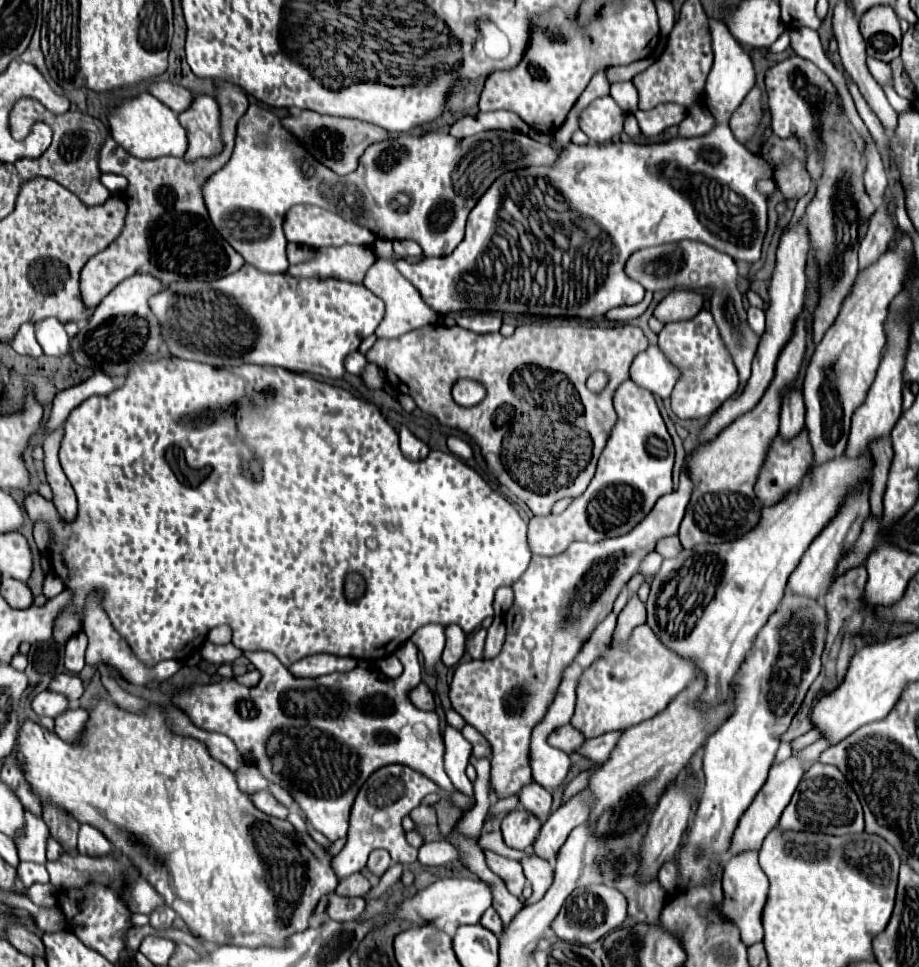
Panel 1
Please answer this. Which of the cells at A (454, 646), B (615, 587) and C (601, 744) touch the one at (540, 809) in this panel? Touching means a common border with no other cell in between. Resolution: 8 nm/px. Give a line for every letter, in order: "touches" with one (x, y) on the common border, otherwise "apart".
A: apart
B: touches (524, 786)
C: apart

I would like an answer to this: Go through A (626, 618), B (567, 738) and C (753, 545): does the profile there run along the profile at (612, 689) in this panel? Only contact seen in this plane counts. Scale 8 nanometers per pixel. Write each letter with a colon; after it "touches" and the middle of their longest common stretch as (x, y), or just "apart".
A: touches (630, 636)
B: touches (578, 730)
C: touches (673, 650)

